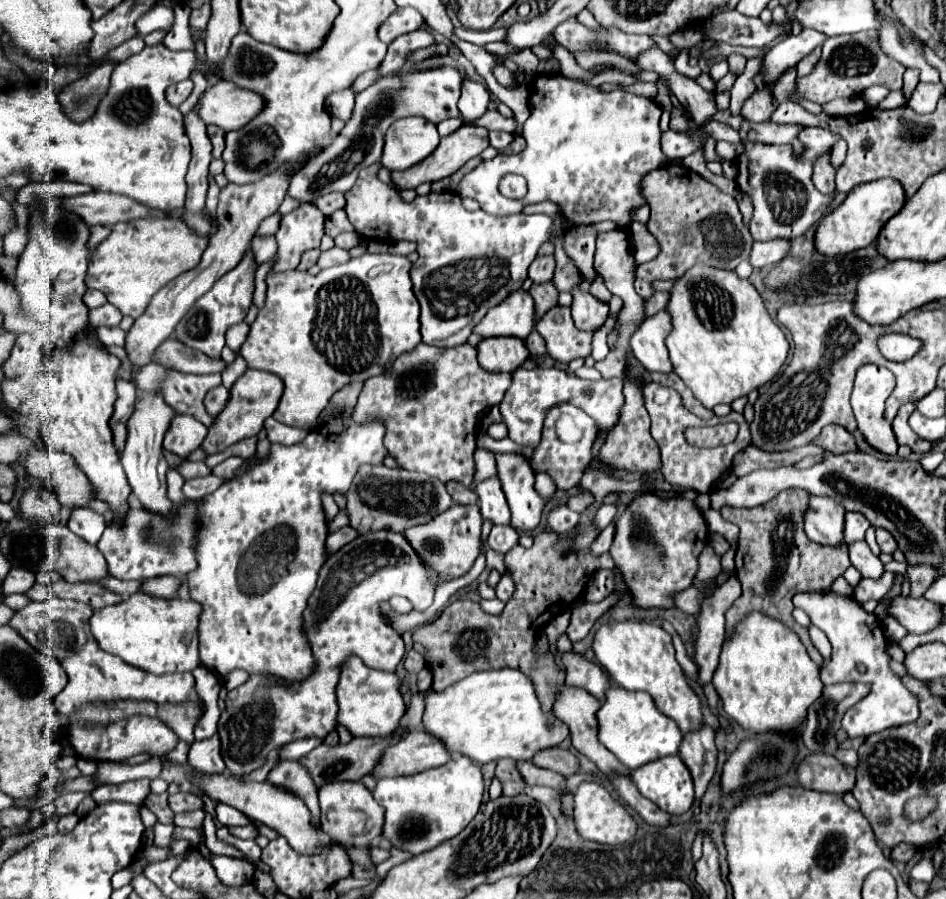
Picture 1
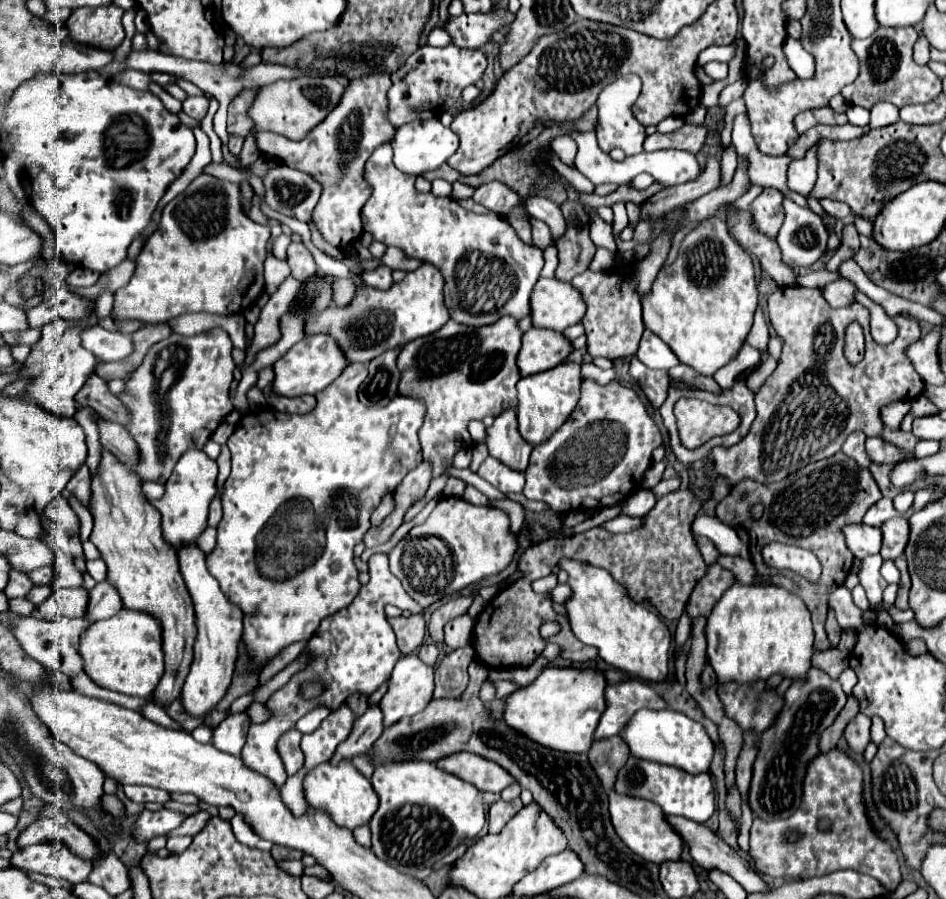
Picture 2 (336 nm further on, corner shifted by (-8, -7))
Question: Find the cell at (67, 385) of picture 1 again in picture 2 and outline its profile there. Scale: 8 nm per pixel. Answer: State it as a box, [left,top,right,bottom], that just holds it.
[89,449,195,705]

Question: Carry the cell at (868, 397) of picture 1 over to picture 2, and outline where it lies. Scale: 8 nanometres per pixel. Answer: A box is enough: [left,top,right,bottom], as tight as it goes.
[881,401,909,431]

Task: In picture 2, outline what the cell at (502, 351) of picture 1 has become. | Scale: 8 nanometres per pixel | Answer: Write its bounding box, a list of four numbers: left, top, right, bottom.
[517,329,571,377]

